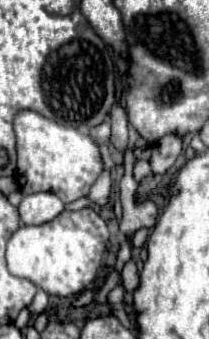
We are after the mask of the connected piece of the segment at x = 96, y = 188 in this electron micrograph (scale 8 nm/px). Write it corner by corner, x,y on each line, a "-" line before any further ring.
103,170
97,182
91,186
89,200
95,204
105,204
109,200
109,192
111,192
111,172

